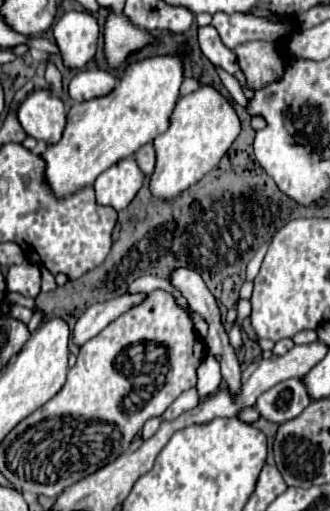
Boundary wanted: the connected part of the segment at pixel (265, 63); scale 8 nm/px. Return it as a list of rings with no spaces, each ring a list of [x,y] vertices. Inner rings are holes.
[[[250,41],[242,43],[234,49],[240,69],[246,75],[246,83],[250,89],[260,89],[272,81],[276,81],[282,71],[284,63],[278,55],[278,49],[274,43],[266,41]]]

